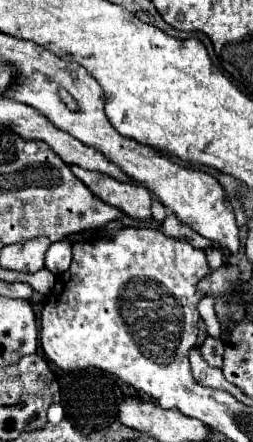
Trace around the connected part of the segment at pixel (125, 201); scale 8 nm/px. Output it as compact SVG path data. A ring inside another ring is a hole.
M71 166L71 170L105 204L119 208L123 214L139 222L149 222L153 218L151 194L145 186L115 182L113 178L107 178L105 174L95 174L79 166Z

